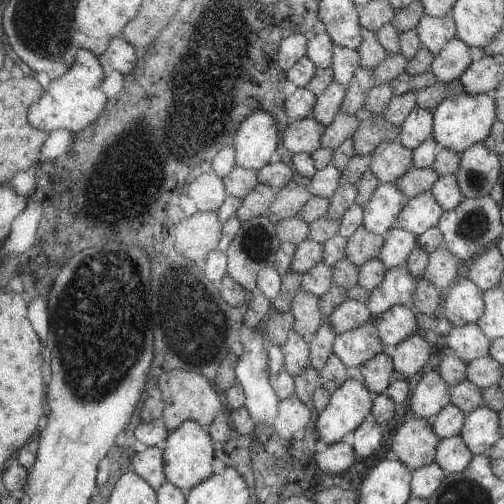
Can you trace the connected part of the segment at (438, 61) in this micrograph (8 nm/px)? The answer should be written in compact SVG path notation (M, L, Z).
M453 38L433 55L429 70L437 81L448 83L450 80L458 79L470 62L469 47L461 40Z

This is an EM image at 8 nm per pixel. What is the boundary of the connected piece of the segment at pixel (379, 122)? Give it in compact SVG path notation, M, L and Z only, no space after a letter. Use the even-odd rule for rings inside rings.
M361 108L354 115L359 121L359 126L352 136L355 155L370 154L380 142L397 140L399 127L389 124L382 113L369 114Z

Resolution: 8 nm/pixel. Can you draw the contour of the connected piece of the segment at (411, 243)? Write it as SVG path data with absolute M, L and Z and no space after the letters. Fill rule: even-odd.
M391 227L385 234L377 258L389 270L395 266L403 265L409 252L417 244L416 236L406 230Z

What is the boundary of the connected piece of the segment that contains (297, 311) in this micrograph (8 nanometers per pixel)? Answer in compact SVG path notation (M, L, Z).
M301 290L297 291L291 300L288 311L293 317L292 329L303 340L308 341L323 322L317 304L318 298Z

